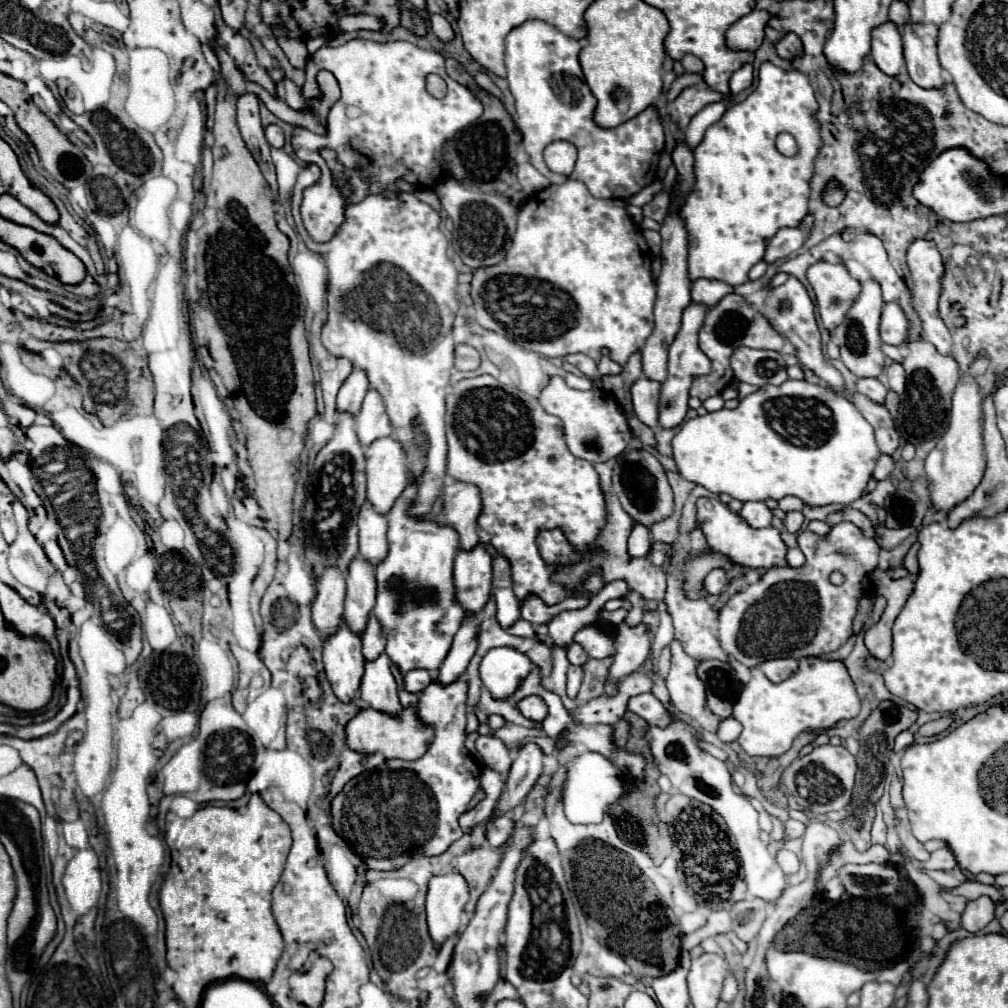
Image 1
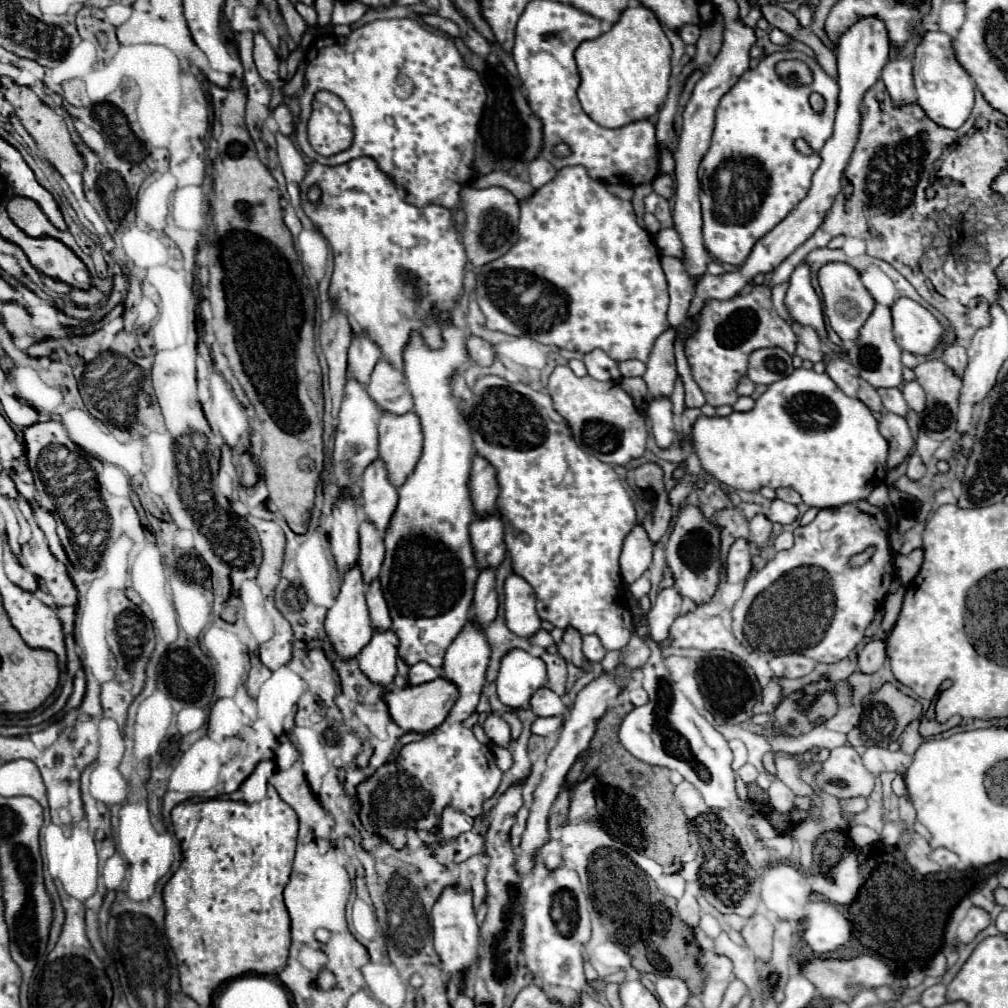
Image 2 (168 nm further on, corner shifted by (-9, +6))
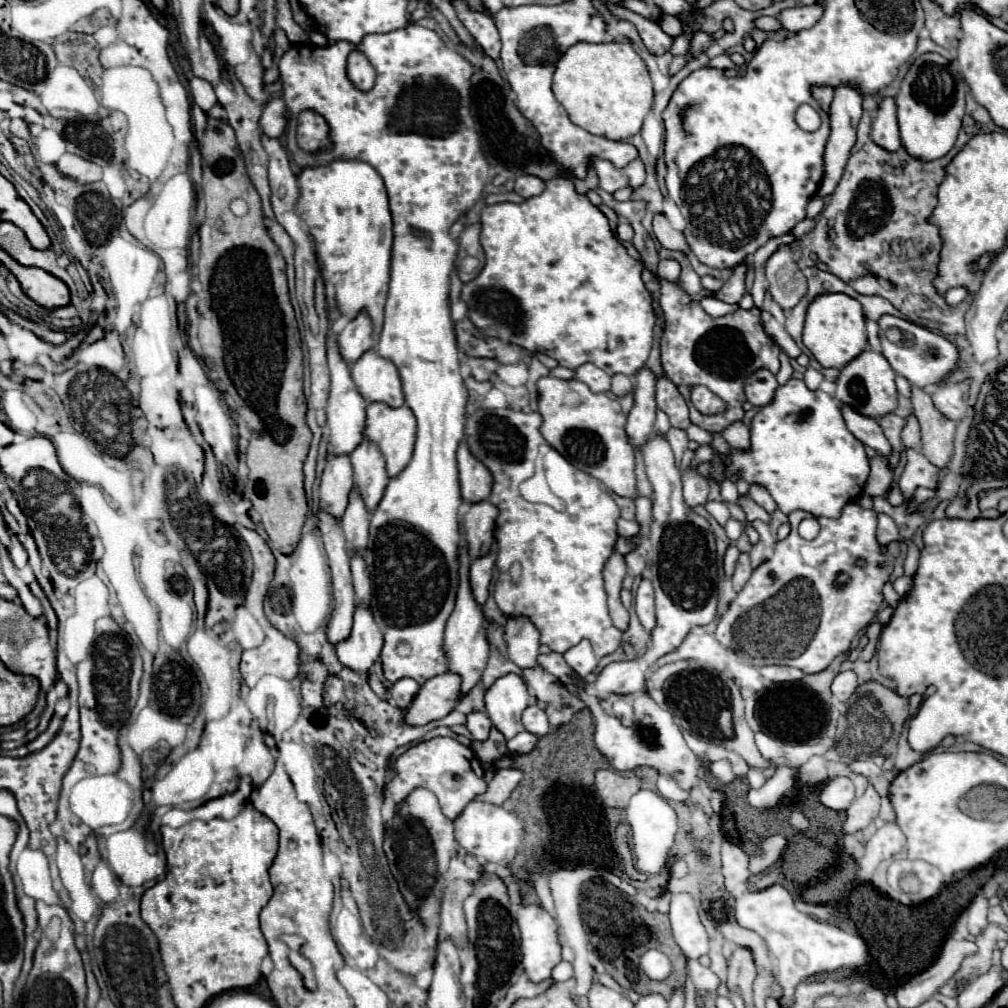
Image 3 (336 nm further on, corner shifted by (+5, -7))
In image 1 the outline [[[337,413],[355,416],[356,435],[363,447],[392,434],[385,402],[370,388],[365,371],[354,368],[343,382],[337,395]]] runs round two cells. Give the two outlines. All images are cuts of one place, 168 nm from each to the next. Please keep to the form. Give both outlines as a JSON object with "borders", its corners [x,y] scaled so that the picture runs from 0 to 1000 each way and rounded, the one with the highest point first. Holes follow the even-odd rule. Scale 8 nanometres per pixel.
{"borders":[[[[351,365],[335,389],[334,410],[355,412],[359,405],[360,395],[363,394],[366,386],[366,378],[362,368]]],[[[369,385],[360,395],[359,405],[353,417],[353,432],[358,442],[367,442],[368,438],[388,433],[390,423],[387,421],[382,399],[377,391]]]]}

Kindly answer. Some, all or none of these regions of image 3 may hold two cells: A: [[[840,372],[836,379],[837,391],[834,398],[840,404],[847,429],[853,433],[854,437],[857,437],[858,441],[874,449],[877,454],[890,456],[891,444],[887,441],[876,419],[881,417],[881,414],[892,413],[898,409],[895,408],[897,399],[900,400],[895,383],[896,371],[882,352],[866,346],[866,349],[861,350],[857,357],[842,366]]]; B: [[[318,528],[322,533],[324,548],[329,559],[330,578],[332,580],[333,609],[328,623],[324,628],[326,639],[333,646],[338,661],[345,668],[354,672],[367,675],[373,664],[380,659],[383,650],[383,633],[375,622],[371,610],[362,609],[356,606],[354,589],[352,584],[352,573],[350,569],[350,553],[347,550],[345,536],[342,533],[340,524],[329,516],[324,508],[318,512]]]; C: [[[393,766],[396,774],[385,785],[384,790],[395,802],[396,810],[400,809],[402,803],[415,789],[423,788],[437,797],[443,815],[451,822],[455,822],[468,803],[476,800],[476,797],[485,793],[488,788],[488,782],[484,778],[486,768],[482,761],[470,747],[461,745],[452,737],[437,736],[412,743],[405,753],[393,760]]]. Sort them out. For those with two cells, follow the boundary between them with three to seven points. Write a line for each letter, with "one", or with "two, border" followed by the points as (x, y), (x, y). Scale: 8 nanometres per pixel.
A: two, border (840, 404), (850, 404), (856, 410), (871, 416), (875, 420)
B: two, border (356, 606), (348, 637), (333, 647)
C: one

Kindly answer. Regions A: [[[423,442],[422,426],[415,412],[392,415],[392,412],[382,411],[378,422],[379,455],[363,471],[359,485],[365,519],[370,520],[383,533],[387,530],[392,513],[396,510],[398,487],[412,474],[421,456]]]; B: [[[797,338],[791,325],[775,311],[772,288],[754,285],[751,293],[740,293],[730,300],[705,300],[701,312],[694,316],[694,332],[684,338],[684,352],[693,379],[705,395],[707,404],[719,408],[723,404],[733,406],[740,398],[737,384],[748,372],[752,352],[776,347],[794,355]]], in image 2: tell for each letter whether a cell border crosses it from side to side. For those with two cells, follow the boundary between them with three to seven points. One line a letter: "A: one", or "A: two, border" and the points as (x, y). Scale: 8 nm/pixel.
A: two, border (378, 457), (382, 460), (387, 470), (388, 479), (397, 487)
B: one

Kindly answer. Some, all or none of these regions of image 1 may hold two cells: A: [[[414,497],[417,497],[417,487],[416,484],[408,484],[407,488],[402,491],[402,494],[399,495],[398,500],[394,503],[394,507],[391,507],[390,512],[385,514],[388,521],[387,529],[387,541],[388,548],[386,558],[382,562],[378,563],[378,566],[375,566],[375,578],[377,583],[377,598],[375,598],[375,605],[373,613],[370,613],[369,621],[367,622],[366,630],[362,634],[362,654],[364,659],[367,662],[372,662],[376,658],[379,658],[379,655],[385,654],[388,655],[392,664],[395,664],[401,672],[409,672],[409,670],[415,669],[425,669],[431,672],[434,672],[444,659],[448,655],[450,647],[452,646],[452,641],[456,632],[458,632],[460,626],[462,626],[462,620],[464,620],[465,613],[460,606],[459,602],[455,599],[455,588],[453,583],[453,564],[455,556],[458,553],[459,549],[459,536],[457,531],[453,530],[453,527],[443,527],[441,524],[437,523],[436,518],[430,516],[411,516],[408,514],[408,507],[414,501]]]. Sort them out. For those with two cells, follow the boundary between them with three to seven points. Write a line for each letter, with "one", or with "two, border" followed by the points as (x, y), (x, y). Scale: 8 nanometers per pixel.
A: two, border (373, 613), (385, 636), (385, 652)

